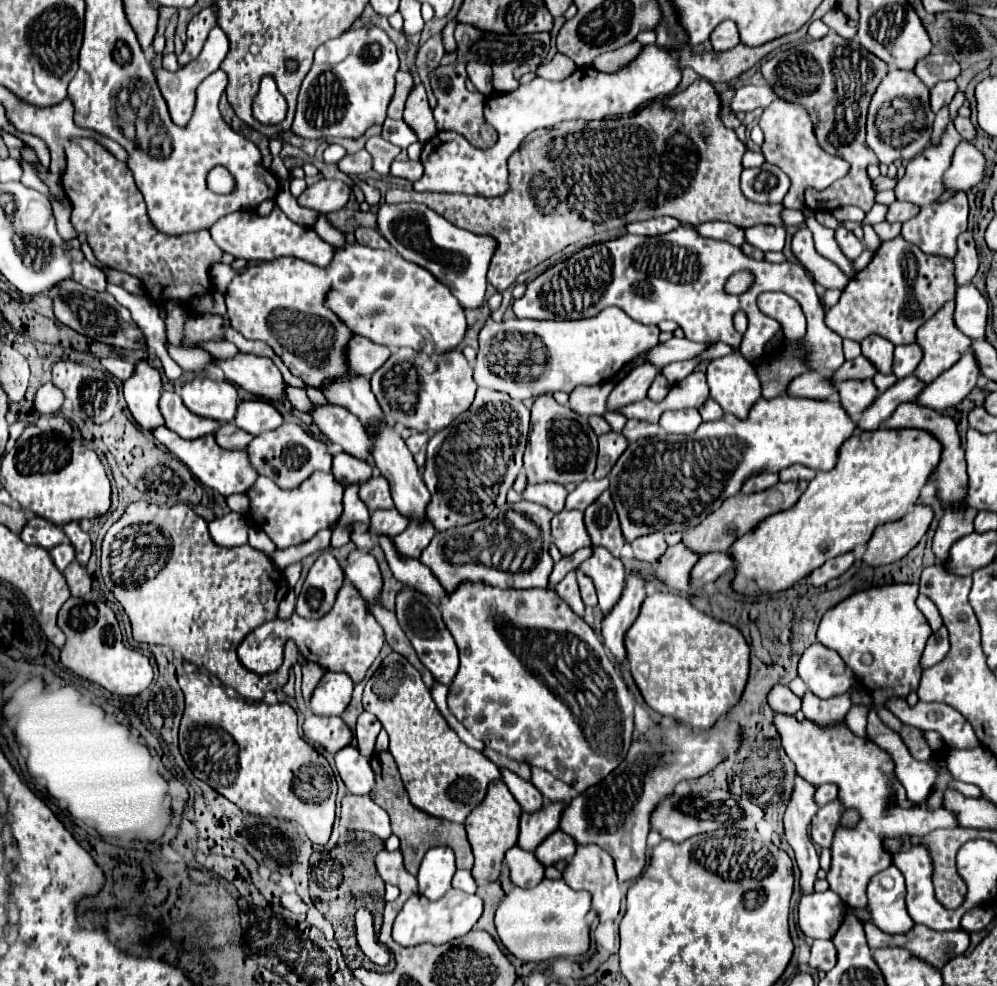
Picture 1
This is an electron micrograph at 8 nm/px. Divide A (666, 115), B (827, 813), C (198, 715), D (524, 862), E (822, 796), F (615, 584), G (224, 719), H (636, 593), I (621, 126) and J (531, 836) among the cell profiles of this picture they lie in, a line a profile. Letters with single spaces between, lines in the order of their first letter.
A I
B
C G
D
E
F
H
J

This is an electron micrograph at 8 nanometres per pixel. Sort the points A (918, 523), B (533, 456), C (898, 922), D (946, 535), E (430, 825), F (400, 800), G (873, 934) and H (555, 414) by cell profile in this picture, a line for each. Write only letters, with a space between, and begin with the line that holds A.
A
B H
C
D
E F
G

